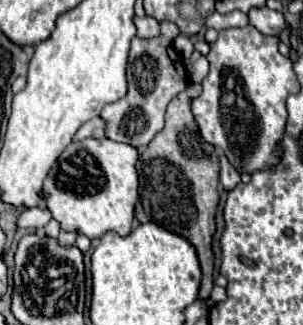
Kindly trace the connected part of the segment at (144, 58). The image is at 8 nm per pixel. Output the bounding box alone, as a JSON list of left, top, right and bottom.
[101,23,187,147]

